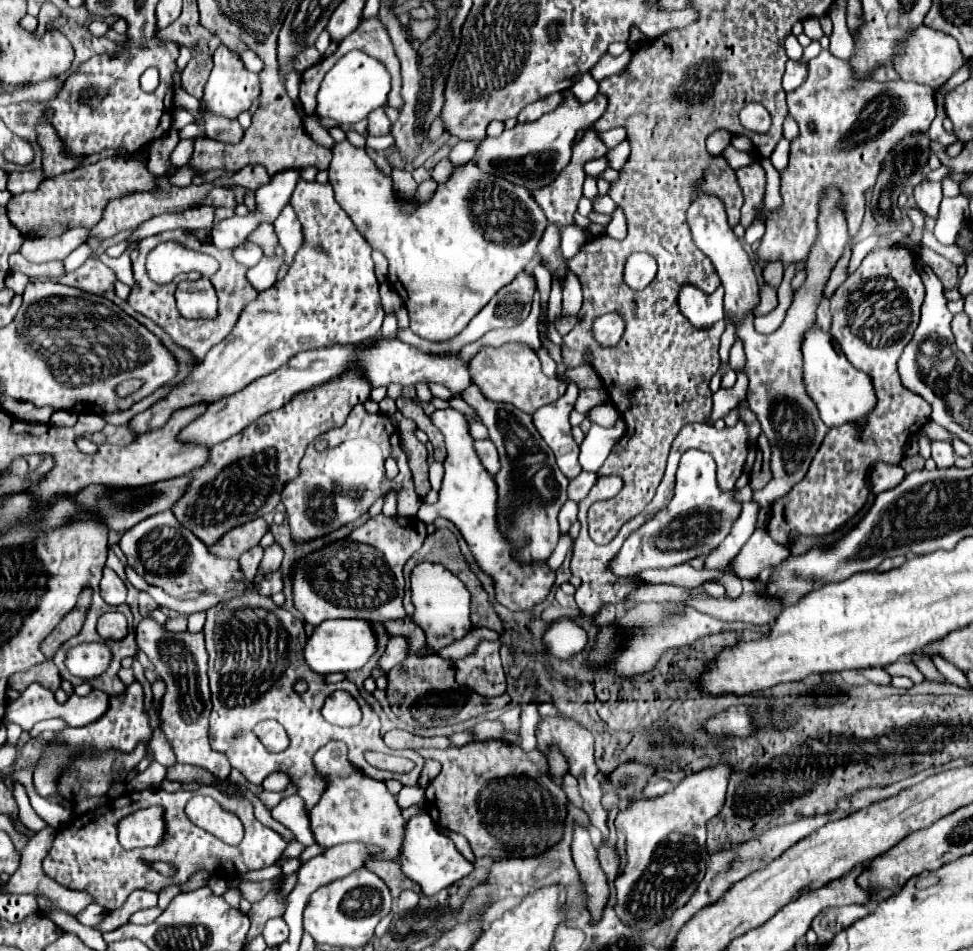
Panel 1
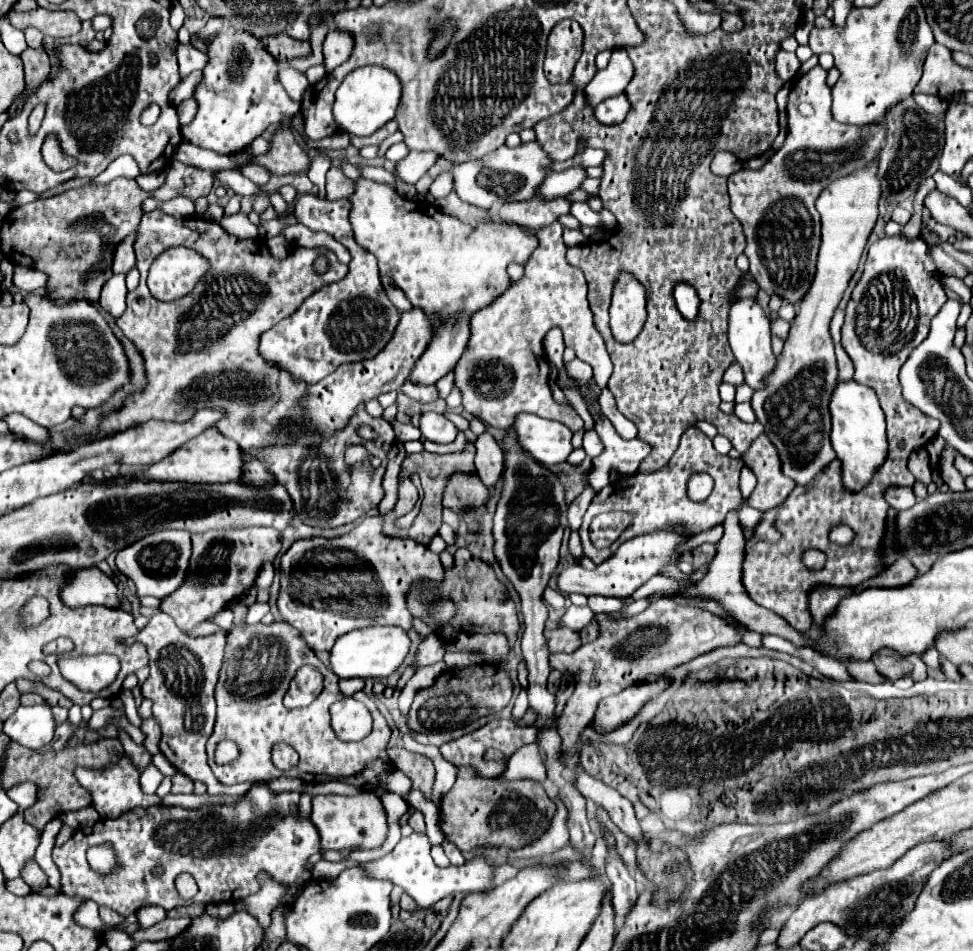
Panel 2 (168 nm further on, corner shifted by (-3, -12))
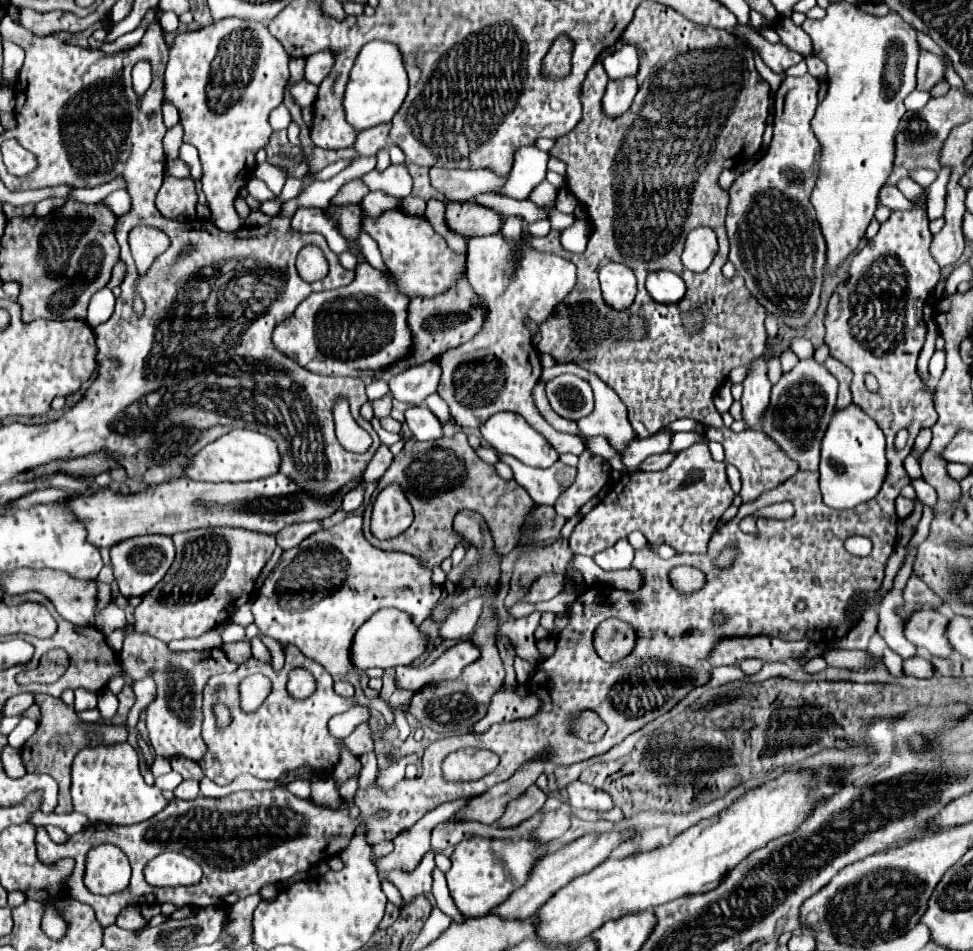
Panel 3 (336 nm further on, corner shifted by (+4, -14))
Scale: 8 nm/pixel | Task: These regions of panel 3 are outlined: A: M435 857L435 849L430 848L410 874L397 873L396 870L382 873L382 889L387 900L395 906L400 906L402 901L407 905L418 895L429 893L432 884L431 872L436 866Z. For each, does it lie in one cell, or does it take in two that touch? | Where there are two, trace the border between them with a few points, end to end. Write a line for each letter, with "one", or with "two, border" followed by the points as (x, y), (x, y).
A: two, border (383, 879), (389, 880), (396, 887), (400, 892), (402, 900)

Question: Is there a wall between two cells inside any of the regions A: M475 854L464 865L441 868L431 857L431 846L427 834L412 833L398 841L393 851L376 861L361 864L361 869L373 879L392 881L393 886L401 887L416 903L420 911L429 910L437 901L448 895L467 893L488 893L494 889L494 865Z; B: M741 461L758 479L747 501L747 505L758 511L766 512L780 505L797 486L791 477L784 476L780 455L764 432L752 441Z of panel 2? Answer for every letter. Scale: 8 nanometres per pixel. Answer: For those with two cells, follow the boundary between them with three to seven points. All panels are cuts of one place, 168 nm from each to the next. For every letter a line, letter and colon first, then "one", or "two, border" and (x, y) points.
A: one
B: one

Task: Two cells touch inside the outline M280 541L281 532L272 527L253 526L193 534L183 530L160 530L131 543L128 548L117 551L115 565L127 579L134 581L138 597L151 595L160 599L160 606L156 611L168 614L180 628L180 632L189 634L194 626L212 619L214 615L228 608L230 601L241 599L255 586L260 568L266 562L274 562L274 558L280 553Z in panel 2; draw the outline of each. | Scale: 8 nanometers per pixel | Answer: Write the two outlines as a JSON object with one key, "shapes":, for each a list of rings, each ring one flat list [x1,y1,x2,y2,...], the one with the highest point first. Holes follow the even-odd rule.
{"shapes":[[[247,527,243,529,208,530,191,534,192,553,184,584,160,601,156,611,172,617,180,632,189,634,196,625,208,621,228,603,241,599,255,586,260,568,266,562,274,562,280,553,281,532,272,527]],[[160,530,142,537,131,543,128,548,120,549,116,554,116,566,122,574,136,585,136,595,145,597,151,595,157,599,175,593,187,577,188,566,191,560,192,540,189,531]]]}

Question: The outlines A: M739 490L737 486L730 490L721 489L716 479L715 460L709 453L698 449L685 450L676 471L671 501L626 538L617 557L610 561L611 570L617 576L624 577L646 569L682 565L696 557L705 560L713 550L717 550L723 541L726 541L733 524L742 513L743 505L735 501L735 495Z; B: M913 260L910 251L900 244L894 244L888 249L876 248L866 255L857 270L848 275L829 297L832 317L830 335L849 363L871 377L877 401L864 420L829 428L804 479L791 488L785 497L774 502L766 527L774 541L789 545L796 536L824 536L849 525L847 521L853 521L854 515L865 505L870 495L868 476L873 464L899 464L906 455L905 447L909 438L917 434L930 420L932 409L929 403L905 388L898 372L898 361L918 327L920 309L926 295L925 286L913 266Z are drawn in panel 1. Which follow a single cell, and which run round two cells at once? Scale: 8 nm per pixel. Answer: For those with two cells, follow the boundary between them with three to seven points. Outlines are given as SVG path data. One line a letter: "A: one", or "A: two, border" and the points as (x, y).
A: one
B: one

